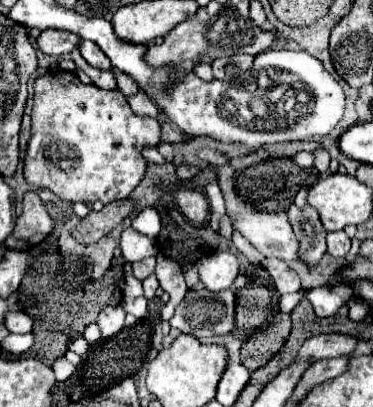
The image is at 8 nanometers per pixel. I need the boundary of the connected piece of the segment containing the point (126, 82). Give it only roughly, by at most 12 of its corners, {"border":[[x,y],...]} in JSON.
{"border":[[114,69],[118,89],[126,97],[138,91],[138,85],[132,77],[126,77],[120,69]]}

